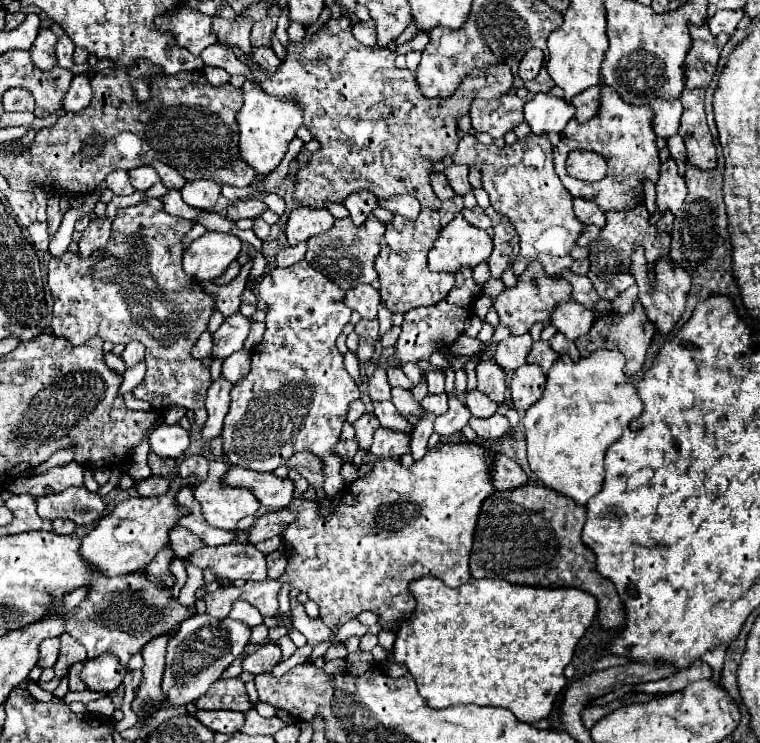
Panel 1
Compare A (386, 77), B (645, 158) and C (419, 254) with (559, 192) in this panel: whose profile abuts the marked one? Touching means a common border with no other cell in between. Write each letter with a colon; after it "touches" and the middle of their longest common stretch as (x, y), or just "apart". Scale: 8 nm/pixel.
A: touches (457, 142)
B: touches (559, 175)
C: apart

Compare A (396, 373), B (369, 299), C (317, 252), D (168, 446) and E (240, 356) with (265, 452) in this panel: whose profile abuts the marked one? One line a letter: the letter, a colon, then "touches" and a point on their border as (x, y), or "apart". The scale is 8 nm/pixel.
A: apart
B: touches (345, 302)
C: touches (324, 275)
D: apart
E: touches (247, 373)

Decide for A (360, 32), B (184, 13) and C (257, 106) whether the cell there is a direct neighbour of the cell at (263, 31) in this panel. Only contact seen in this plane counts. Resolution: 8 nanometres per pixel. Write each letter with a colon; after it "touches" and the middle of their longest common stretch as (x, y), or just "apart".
A: apart
B: apart
C: apart

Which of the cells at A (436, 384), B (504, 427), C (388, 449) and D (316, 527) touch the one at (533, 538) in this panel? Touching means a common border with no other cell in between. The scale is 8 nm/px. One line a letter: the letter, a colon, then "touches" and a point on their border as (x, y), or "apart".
A: apart
B: apart
C: apart
D: touches (473, 532)

